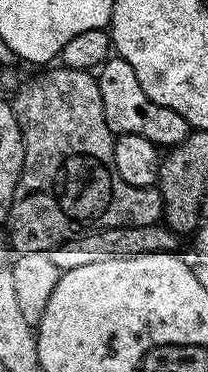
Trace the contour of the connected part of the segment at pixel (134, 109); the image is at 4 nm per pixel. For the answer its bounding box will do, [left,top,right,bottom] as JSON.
[96,57,190,149]

